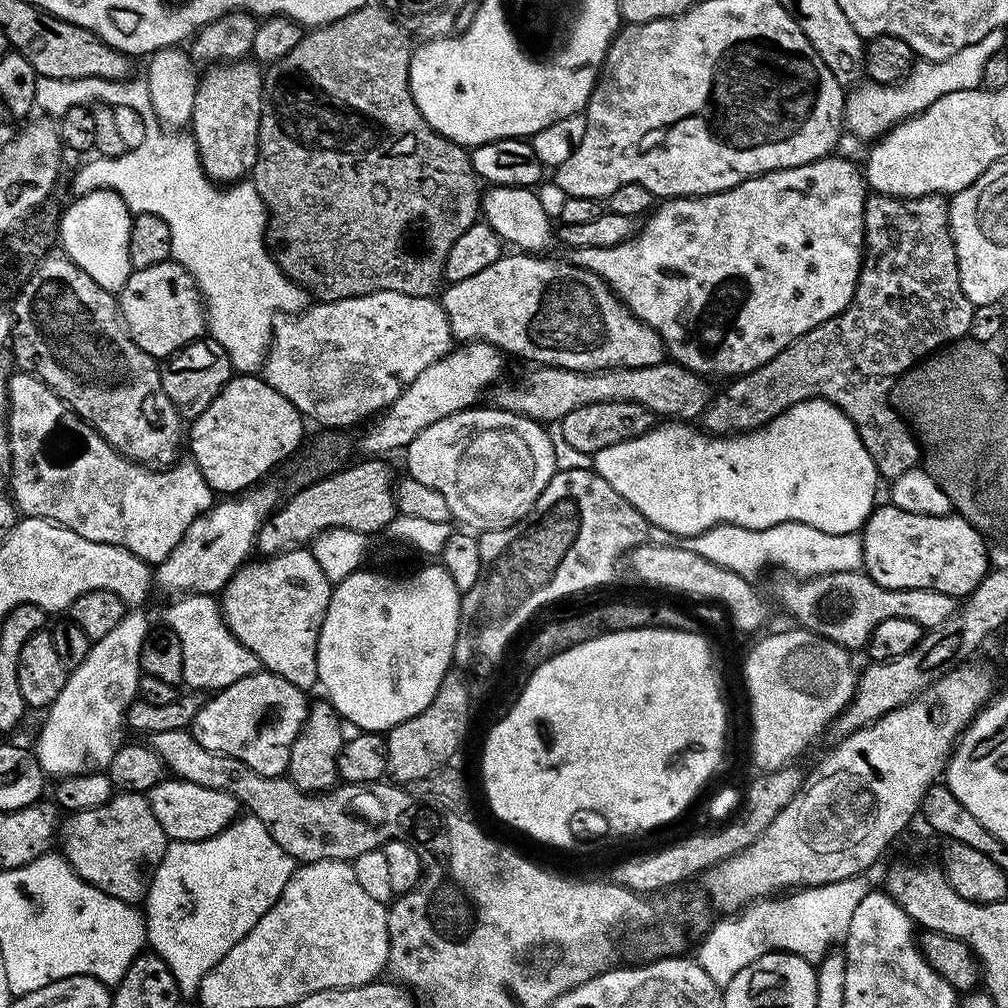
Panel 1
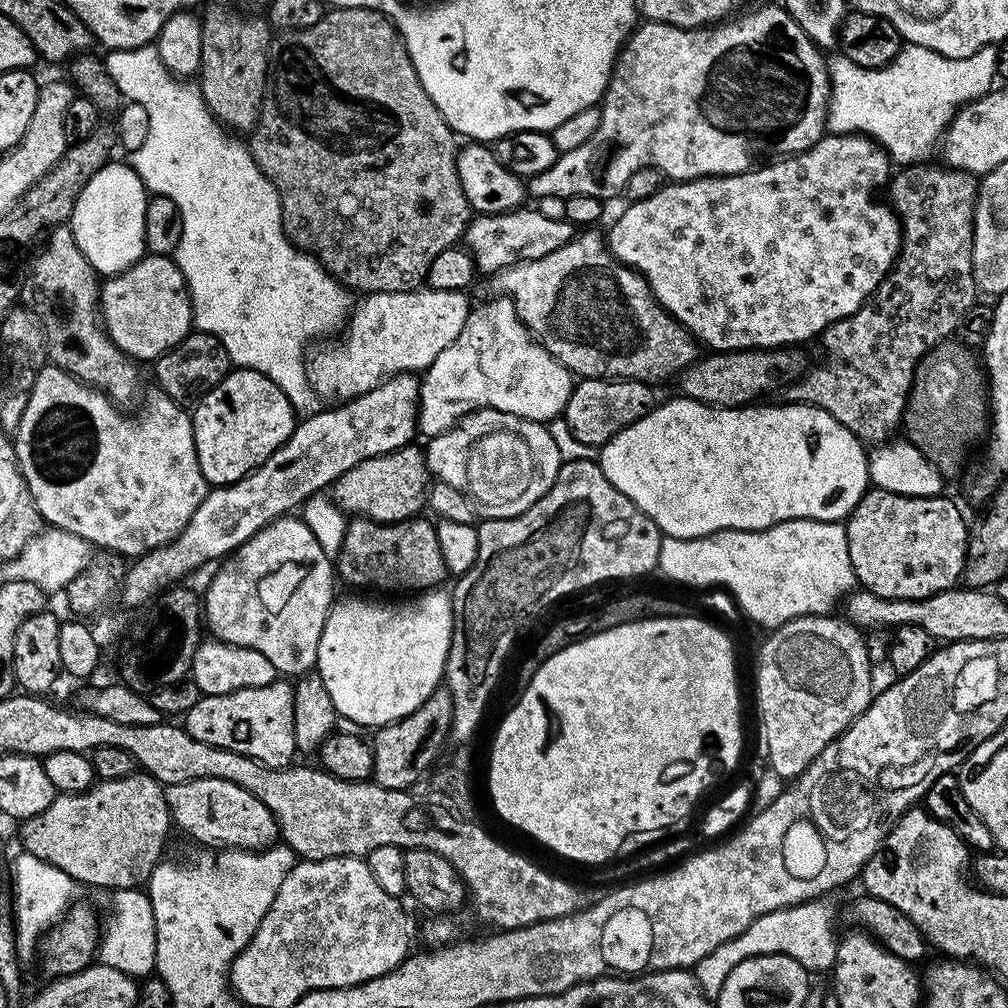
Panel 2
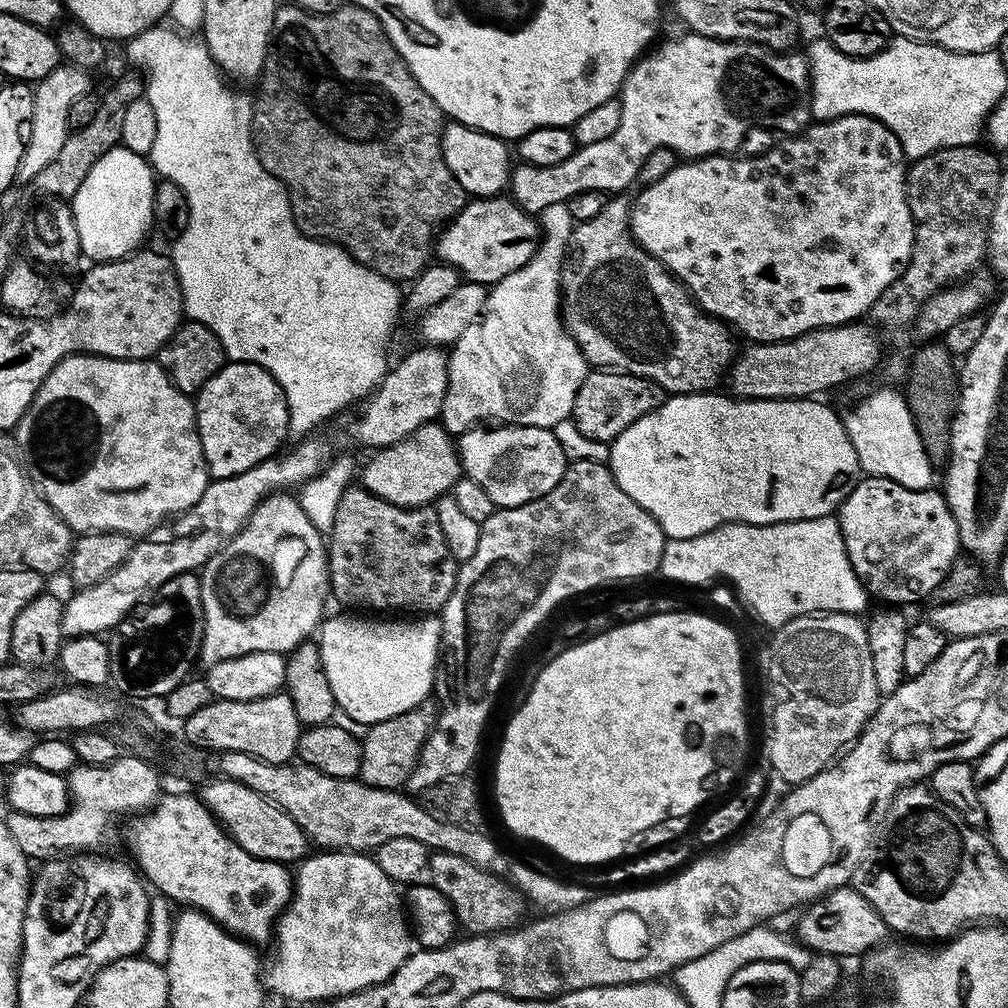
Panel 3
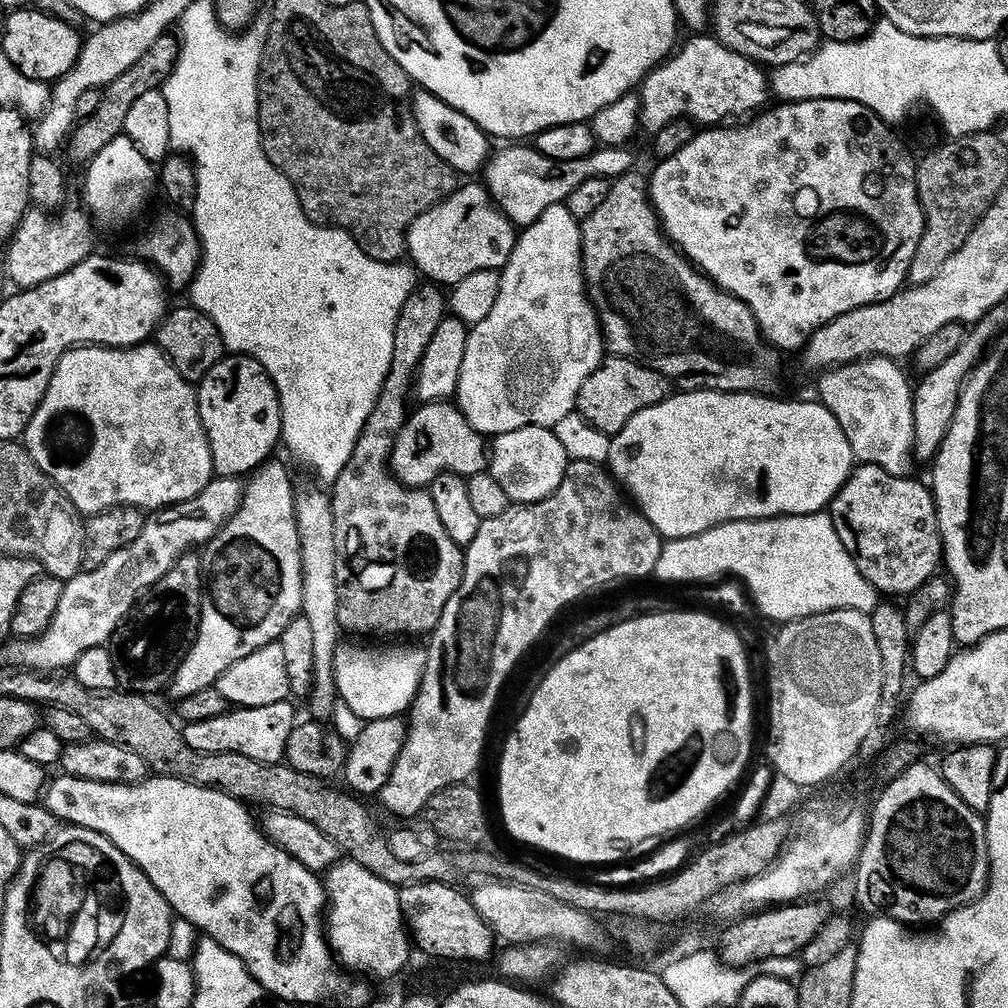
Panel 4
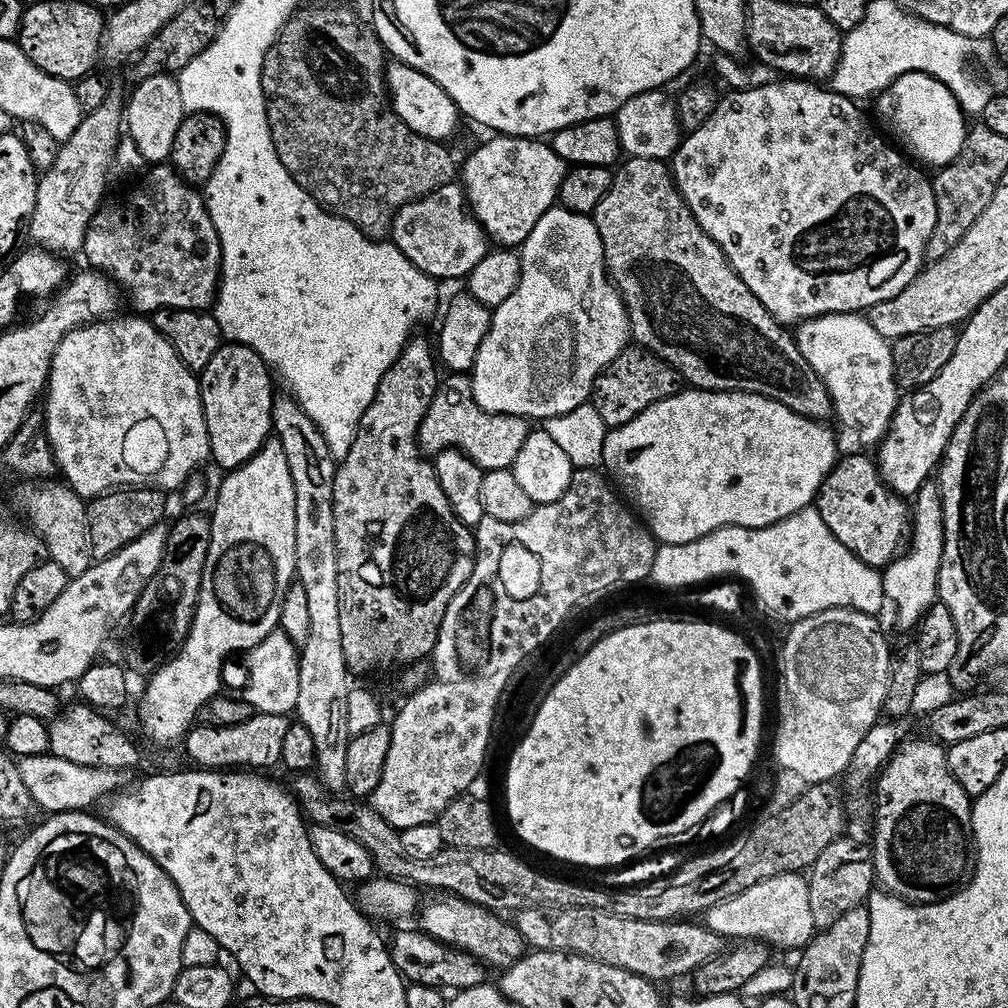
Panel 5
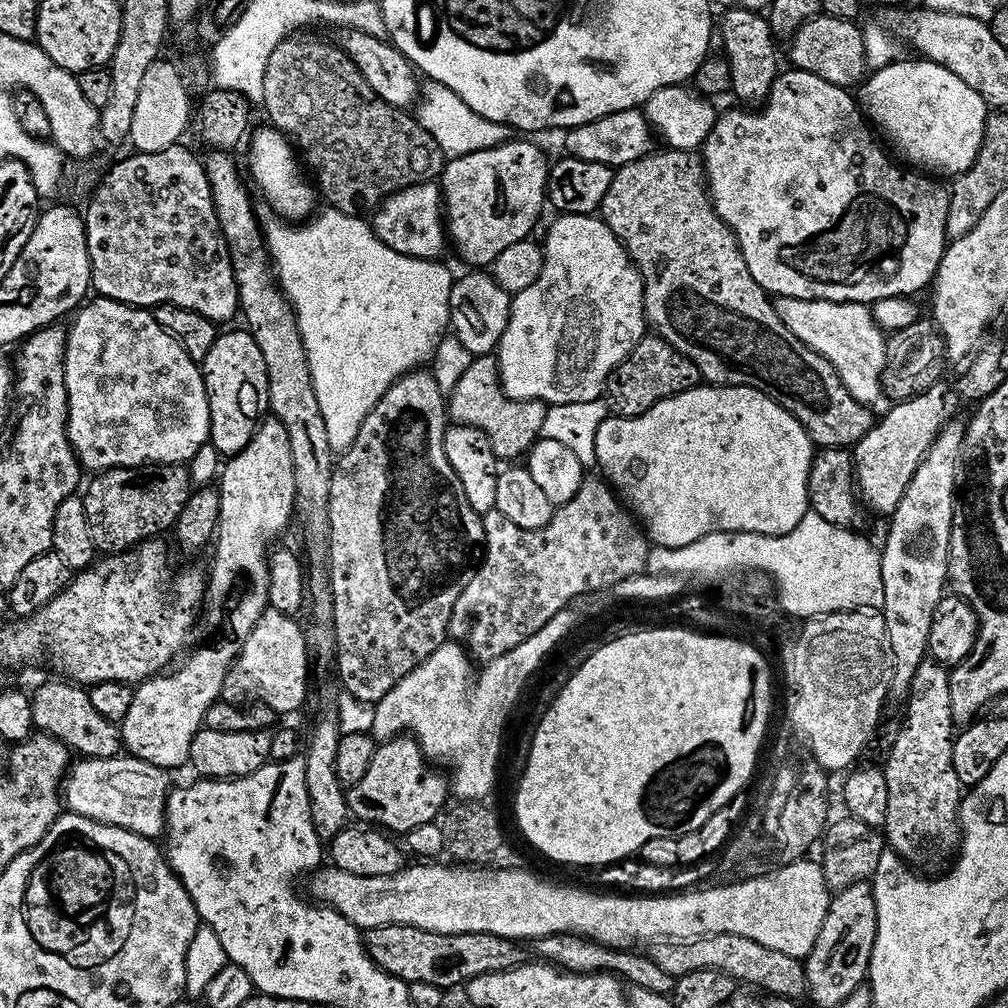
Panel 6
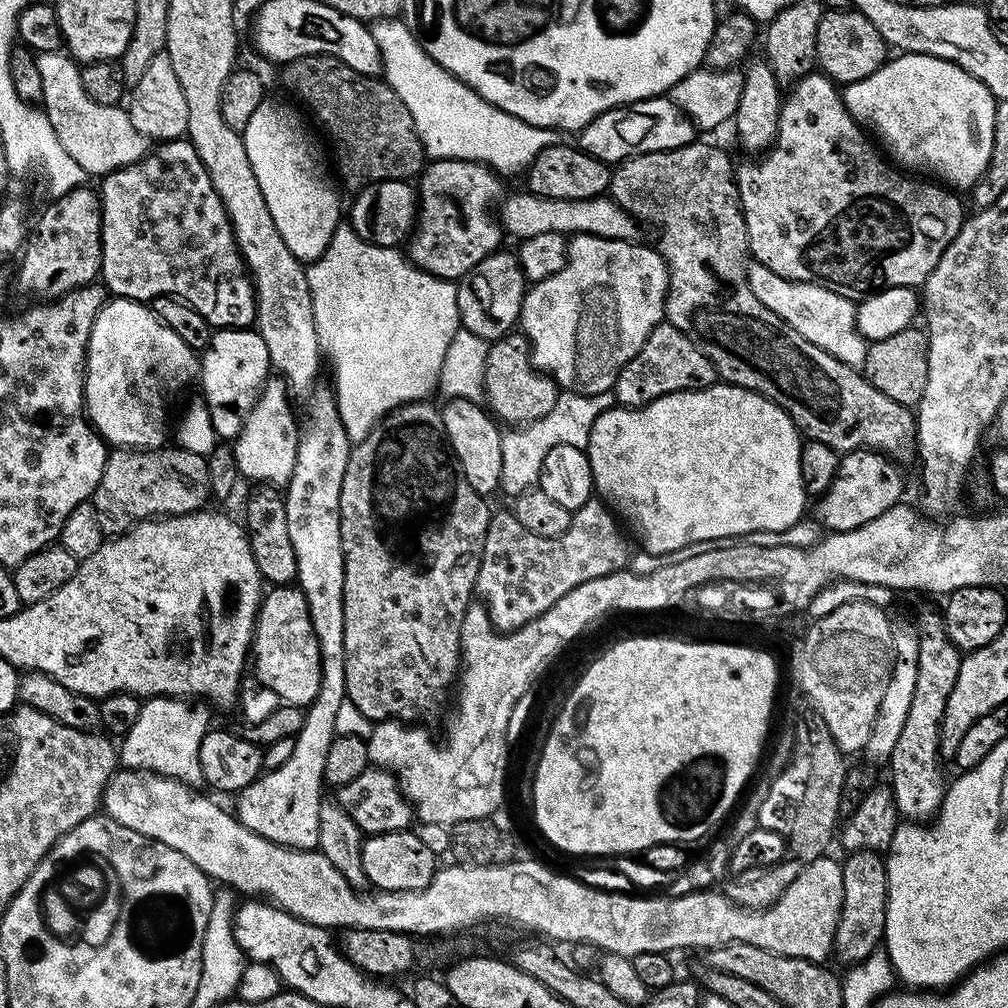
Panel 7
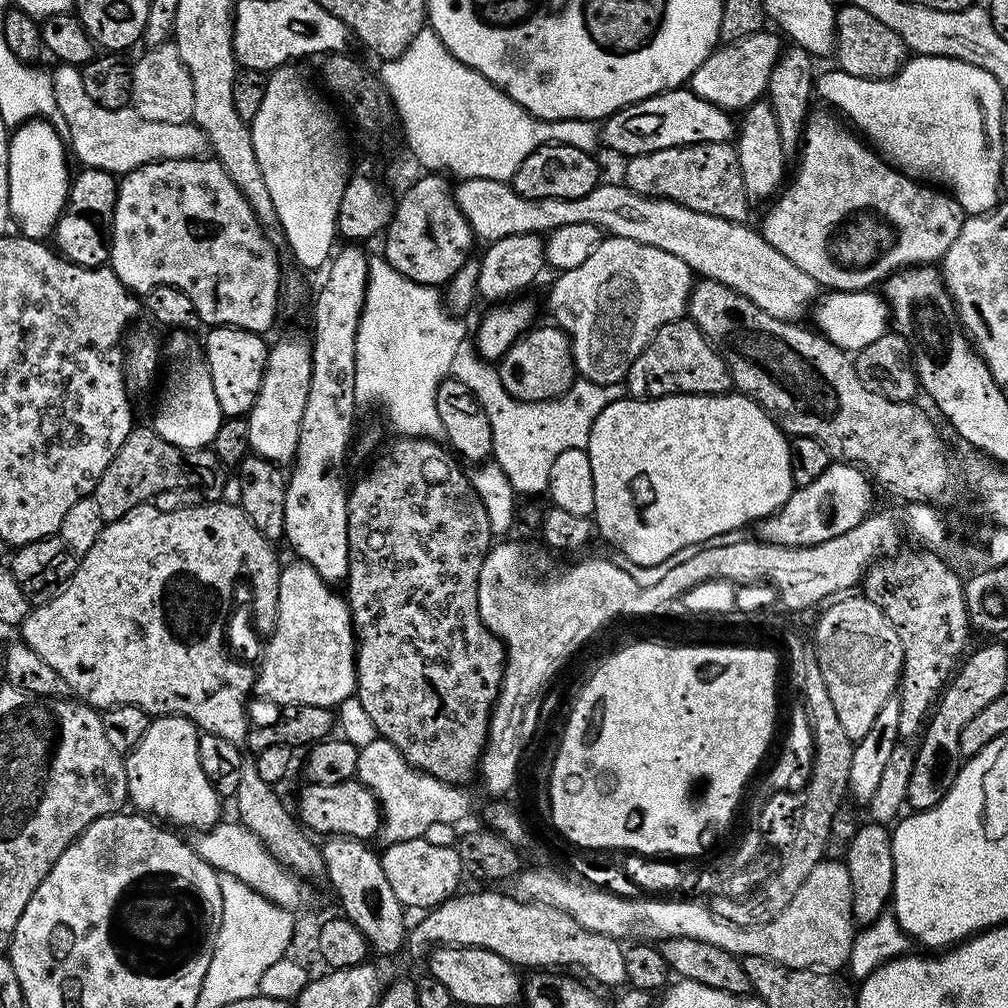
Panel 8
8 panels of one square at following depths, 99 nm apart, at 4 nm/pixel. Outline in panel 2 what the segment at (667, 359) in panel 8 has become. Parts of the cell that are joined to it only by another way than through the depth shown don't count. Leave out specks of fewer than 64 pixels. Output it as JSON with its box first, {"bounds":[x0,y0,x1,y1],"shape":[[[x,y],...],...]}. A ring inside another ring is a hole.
{"bounds":[562,379,658,449],"shape":[[[581,379],[573,387],[566,402],[562,419],[570,426],[570,434],[578,442],[586,442],[599,449],[622,434],[626,426],[634,426],[638,418],[646,418],[658,403],[658,397],[652,393],[653,385],[643,380],[585,380]]]}

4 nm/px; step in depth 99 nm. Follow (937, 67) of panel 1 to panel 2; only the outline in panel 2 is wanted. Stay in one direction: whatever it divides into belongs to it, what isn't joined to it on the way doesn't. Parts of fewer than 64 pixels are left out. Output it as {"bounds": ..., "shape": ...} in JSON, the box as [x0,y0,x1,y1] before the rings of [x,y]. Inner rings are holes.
{"bounds":[827,43,996,166],"shape":[[[905,43],[900,53],[881,68],[863,68],[843,54],[836,54],[828,60],[828,81],[832,89],[828,99],[827,131],[834,136],[871,136],[887,152],[893,165],[911,166],[928,158],[924,156],[930,155],[932,147],[941,143],[957,112],[971,100],[992,91],[996,79],[995,47],[978,50],[970,58],[946,58],[926,46]]]}

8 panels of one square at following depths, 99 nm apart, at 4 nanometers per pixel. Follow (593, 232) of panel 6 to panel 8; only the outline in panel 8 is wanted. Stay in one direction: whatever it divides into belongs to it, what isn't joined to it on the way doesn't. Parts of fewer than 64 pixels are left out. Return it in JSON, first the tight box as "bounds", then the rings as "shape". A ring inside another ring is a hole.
{"bounds":[548,235,694,384],"shape":[[[611,235],[601,239],[599,246],[592,251],[590,258],[586,258],[586,262],[582,262],[582,266],[574,266],[574,270],[561,272],[555,278],[557,280],[553,282],[552,289],[548,292],[548,308],[552,311],[553,316],[551,319],[556,327],[568,334],[568,339],[572,342],[572,357],[576,363],[577,373],[583,379],[593,380],[599,384],[618,384],[627,377],[634,358],[638,358],[638,354],[642,354],[642,350],[646,350],[646,346],[652,341],[654,334],[658,330],[662,330],[662,326],[681,319],[688,312],[688,302],[692,299],[694,287],[692,267],[686,262],[682,262],[682,258],[668,254],[666,250],[660,250],[658,246],[646,246],[642,242],[634,242],[630,238]]]}

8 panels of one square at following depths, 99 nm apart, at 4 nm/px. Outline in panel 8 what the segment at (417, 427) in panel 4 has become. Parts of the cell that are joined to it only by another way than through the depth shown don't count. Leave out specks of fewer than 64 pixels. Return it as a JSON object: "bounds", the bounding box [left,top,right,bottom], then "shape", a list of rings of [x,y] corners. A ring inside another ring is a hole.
{"bounds":[498,322,578,400],"shape":[[[548,322],[545,328],[533,327],[515,340],[498,361],[502,386],[515,400],[553,400],[571,390],[578,379],[568,334]]]}

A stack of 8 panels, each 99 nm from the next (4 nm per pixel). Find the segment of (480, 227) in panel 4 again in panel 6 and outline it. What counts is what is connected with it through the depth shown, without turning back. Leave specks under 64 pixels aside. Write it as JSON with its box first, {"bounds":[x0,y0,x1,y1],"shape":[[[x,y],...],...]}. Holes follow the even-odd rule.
{"bounds":[370,182,446,260],"shape":[[[436,182],[406,186],[390,194],[371,213],[370,223],[374,235],[386,242],[390,250],[398,250],[398,254],[419,260],[436,260],[444,244],[446,248],[444,201],[440,195],[440,185]]]}

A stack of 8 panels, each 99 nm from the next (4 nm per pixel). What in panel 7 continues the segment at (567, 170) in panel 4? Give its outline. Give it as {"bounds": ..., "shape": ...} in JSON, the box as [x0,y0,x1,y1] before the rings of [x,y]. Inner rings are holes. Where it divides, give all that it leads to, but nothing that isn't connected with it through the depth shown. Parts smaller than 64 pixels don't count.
{"bounds":[406,159,506,281],"shape":[[[433,159],[418,177],[418,203],[416,206],[416,227],[406,244],[406,255],[417,268],[443,280],[459,281],[482,258],[501,247],[502,229],[494,215],[494,205],[505,195],[506,189],[493,169],[472,160]]]}

